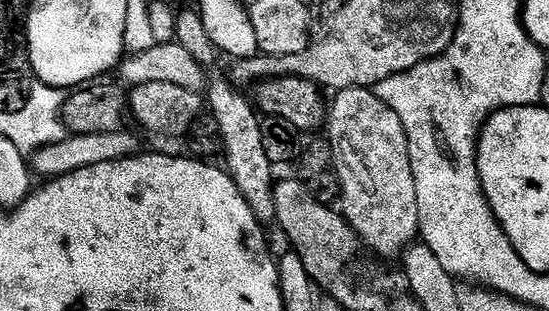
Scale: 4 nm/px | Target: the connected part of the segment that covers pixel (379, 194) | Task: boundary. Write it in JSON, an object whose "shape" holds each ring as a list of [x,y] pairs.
{"shape":[[[349,87],[332,97],[327,107],[327,138],[333,146],[333,170],[341,182],[340,210],[378,260],[400,260],[421,230],[403,121],[391,105],[379,101],[376,90]]]}

